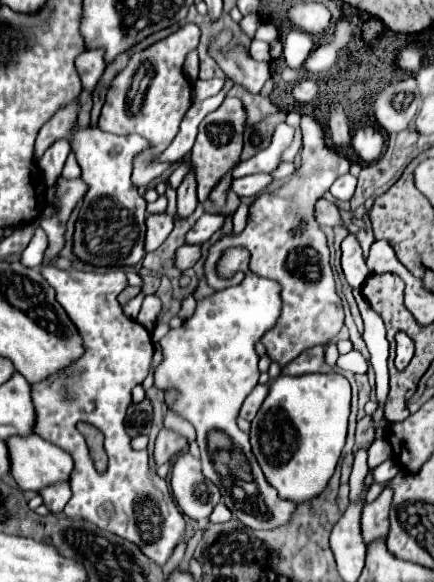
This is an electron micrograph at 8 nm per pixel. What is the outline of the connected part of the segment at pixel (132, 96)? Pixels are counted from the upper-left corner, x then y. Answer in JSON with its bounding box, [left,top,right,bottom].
[99,24,199,188]

